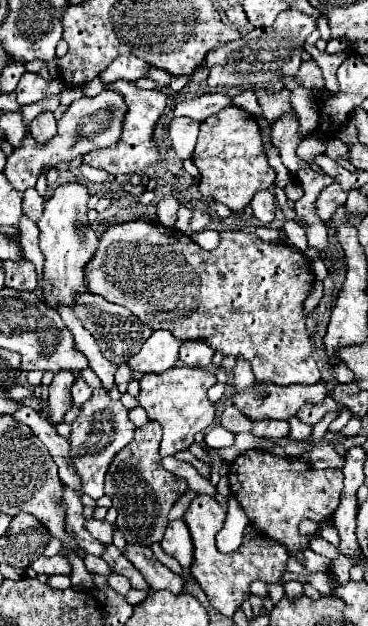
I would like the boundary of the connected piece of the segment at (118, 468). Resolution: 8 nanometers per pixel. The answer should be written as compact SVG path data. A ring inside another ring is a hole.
M148 420L144 426L136 428L134 440L126 444L118 456L114 456L114 462L106 472L106 496L112 498L112 504L118 510L116 526L130 544L150 546L154 542L160 542L168 526L166 516L170 508L180 498L180 494L188 490L186 480L176 480L174 474L162 468L158 454L160 438L162 426L158 422Z

